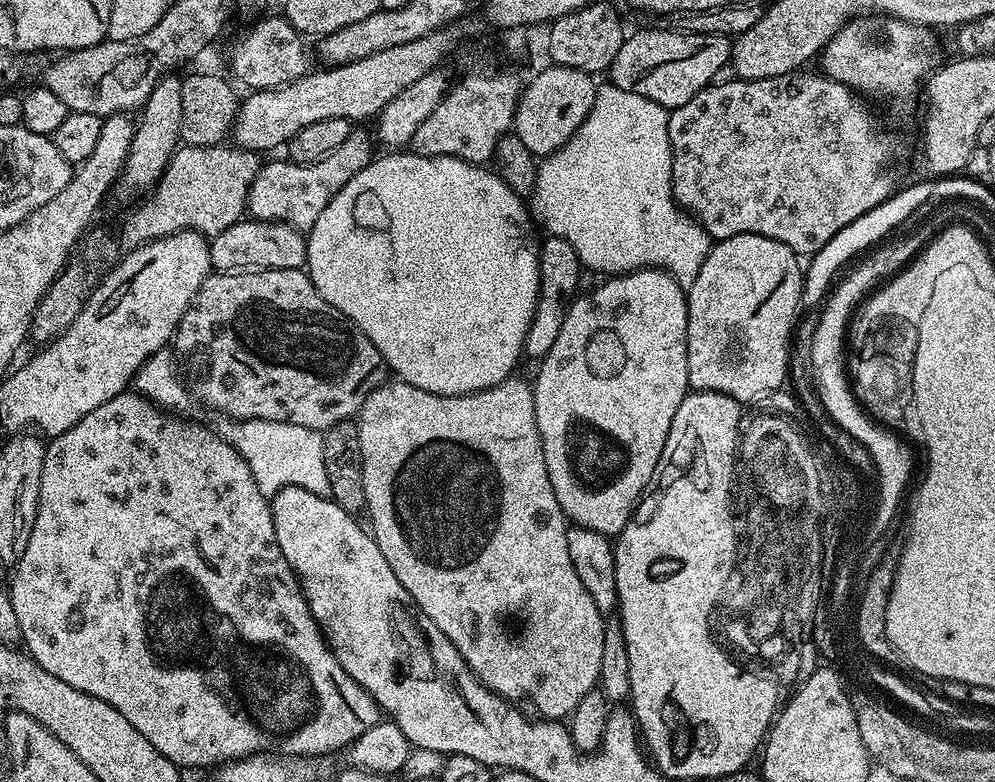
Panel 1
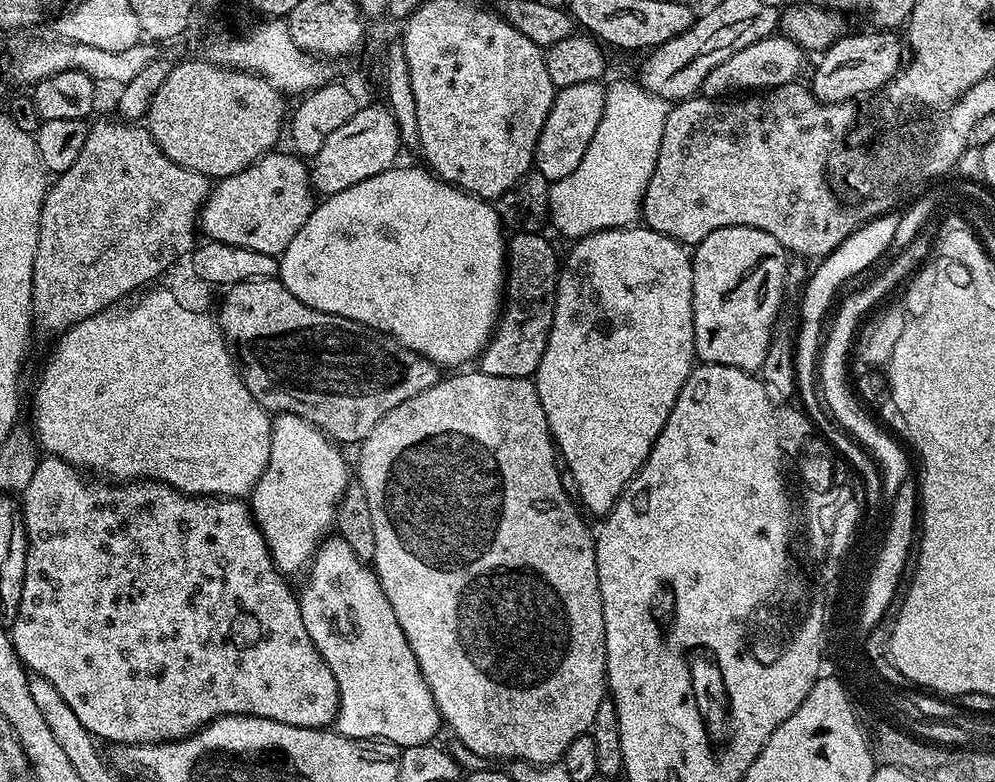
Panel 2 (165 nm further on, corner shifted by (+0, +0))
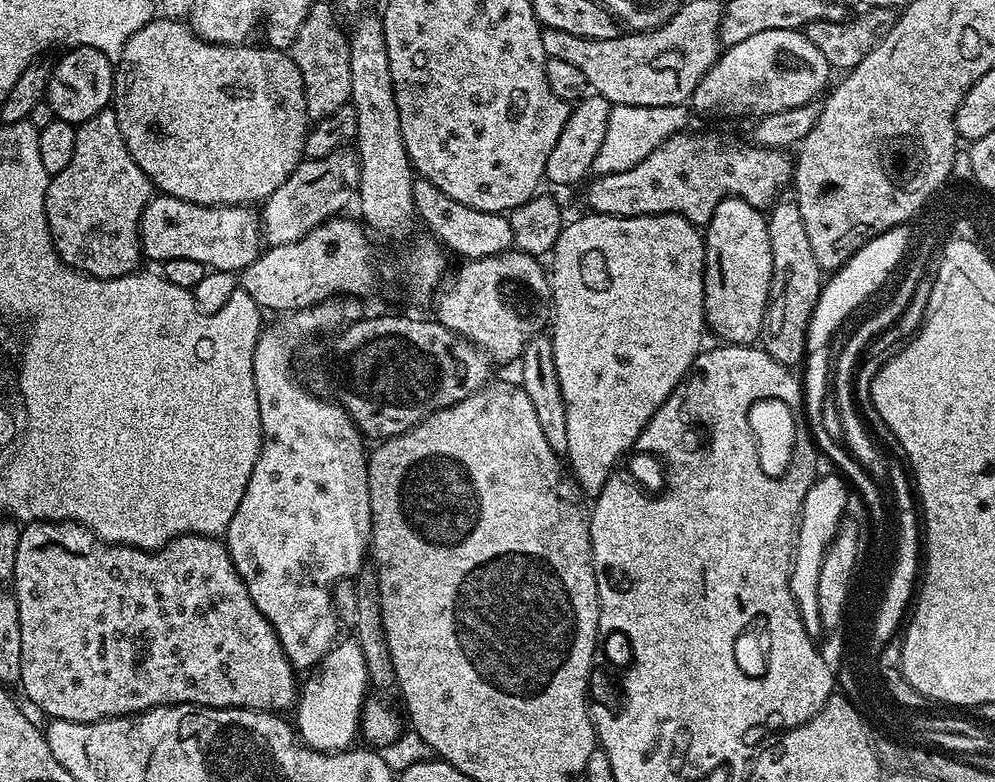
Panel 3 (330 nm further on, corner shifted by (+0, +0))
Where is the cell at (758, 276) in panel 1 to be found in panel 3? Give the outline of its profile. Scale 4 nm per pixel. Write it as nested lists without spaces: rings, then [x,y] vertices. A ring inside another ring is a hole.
[[[728,196],[714,210],[702,232],[704,238],[704,319],[707,327],[726,344],[755,345],[760,339],[762,318],[772,277],[770,234],[765,213],[737,196]]]

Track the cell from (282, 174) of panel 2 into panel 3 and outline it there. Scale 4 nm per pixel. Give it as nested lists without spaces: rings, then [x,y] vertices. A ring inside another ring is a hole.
[[[163,194],[153,195],[140,219],[140,246],[145,257],[157,262],[170,258],[191,258],[216,272],[239,274],[262,251],[260,212],[252,206],[208,208]]]

